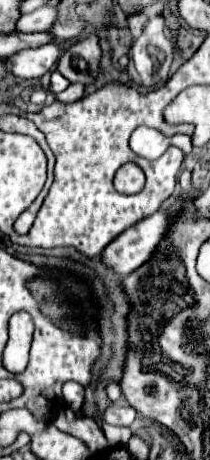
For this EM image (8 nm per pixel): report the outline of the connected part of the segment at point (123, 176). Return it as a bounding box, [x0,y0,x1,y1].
[115,164,145,188]

